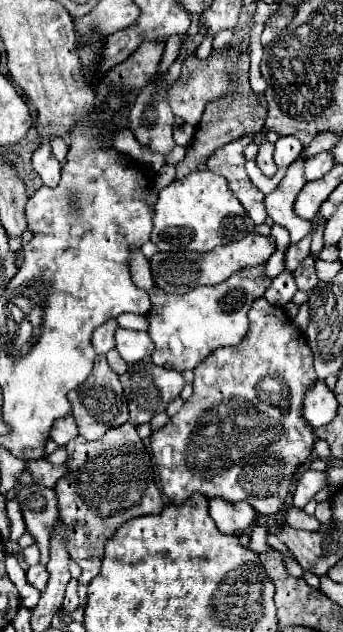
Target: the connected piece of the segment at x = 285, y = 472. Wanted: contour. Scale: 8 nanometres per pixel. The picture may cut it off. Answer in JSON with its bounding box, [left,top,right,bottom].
[150,298,316,516]

